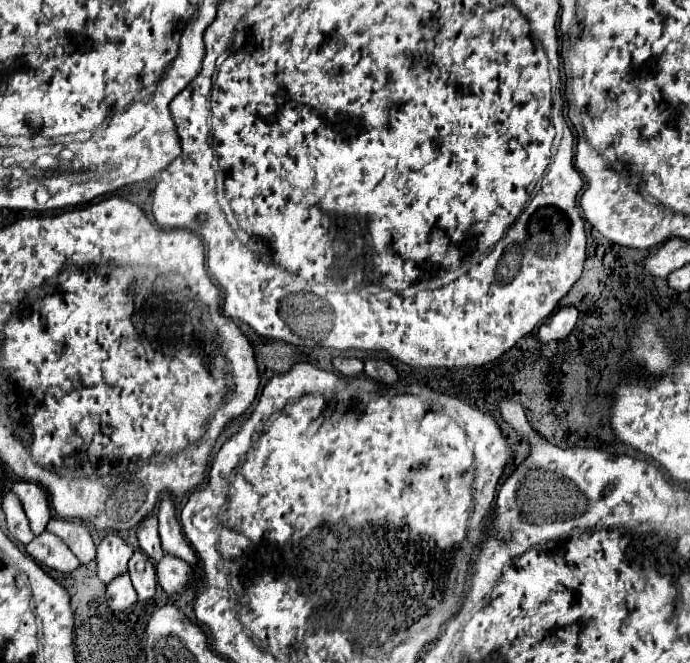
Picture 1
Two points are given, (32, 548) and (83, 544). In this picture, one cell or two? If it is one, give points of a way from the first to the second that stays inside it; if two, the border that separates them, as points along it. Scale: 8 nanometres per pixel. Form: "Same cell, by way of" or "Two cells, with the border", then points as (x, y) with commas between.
Two cells, with the border (46, 530), (57, 535), (69, 547), (80, 561), (80, 565)

